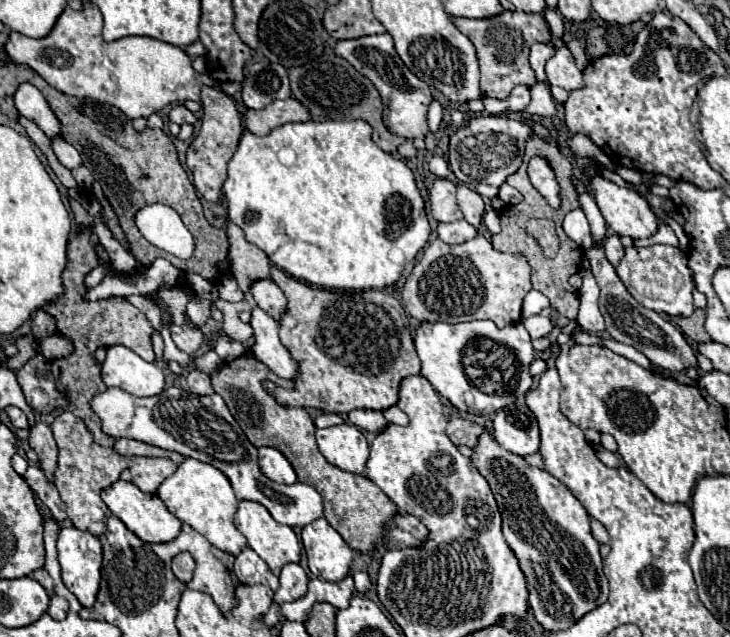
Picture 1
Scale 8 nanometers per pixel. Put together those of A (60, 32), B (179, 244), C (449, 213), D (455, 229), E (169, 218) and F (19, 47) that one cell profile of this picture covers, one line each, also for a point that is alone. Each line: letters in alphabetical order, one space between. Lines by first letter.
A F
B E
C
D

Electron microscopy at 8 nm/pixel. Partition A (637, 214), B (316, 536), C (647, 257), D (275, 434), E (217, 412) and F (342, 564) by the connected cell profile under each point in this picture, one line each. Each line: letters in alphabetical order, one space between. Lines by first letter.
A
B F
C
D
E

